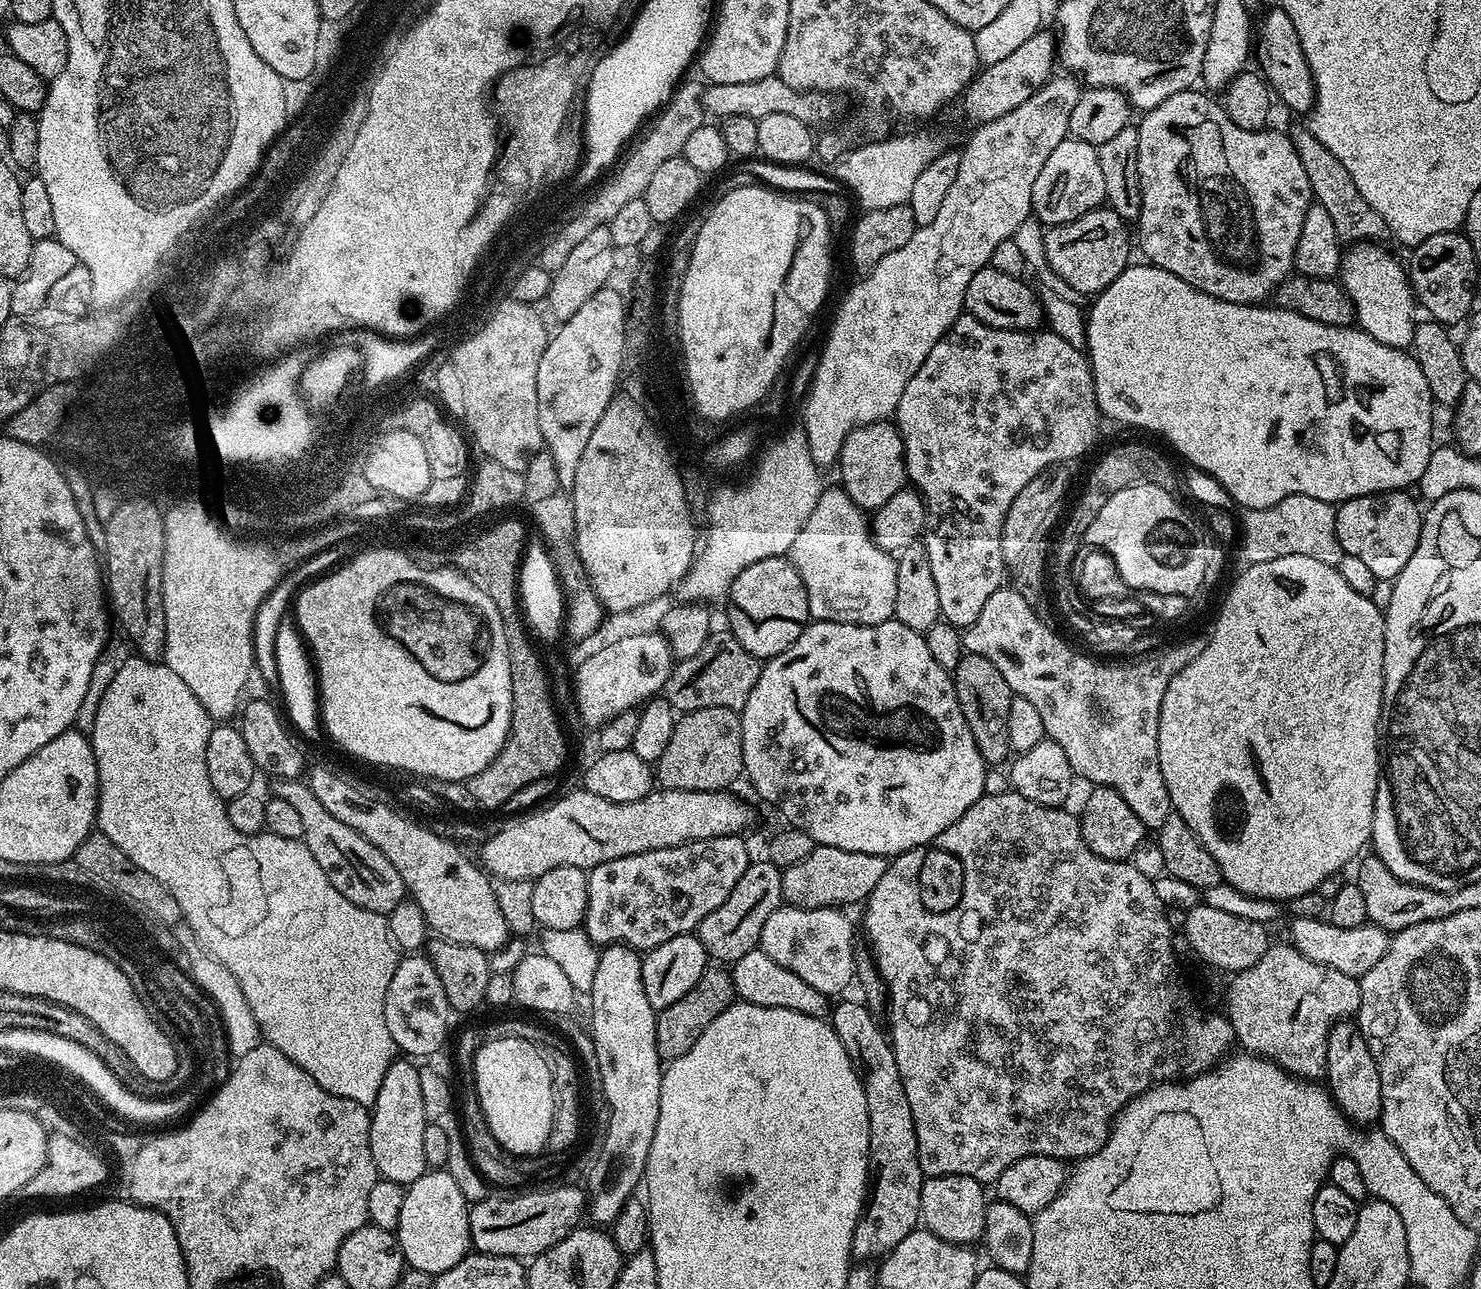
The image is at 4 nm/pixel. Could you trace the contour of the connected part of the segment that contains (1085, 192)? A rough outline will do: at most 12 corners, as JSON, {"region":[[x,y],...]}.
{"region":[[1097,145],[1054,146],[1034,181],[1042,225],[1105,203]]}

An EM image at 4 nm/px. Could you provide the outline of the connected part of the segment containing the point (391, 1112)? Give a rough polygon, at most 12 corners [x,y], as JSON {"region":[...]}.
{"region":[[397,1058],[370,1106],[377,1173],[413,1184],[423,1151],[421,1069]]}

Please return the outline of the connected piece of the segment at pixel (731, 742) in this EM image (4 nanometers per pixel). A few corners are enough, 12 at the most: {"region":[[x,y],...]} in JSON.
{"region":[[735,708],[685,712],[654,776],[660,788],[731,789],[744,776]]}

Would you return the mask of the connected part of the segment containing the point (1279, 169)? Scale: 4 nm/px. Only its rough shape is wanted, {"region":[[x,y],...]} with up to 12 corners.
{"region":[[1204,90],[1138,121],[1143,259],[1260,304],[1314,203]]}

